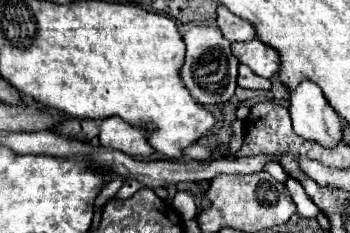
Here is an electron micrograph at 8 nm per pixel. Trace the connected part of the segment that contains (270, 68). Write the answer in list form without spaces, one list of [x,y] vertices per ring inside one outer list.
[[[248,40],[248,42],[234,42],[232,54],[240,60],[240,64],[250,66],[252,72],[264,78],[272,78],[280,68],[278,52],[270,46],[262,44],[260,40]]]

